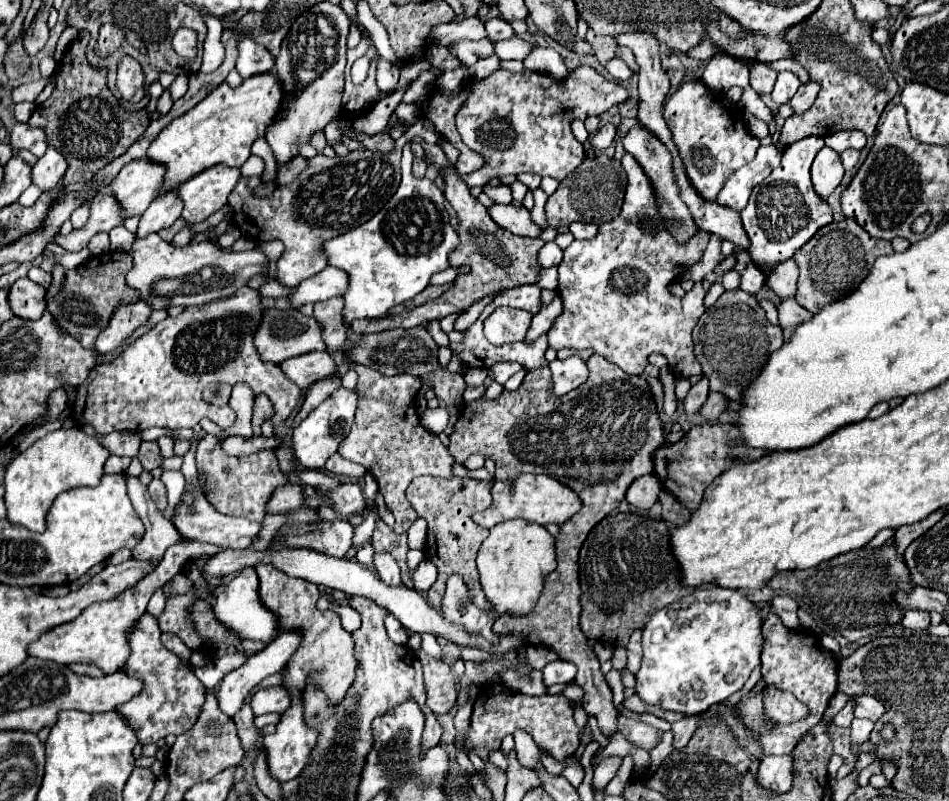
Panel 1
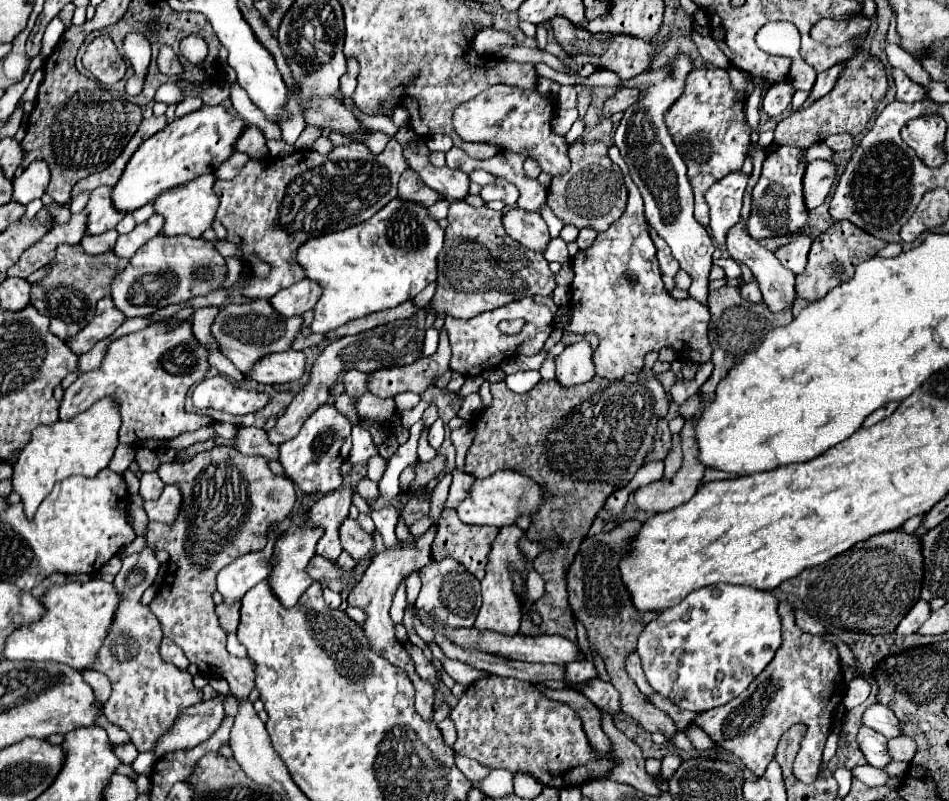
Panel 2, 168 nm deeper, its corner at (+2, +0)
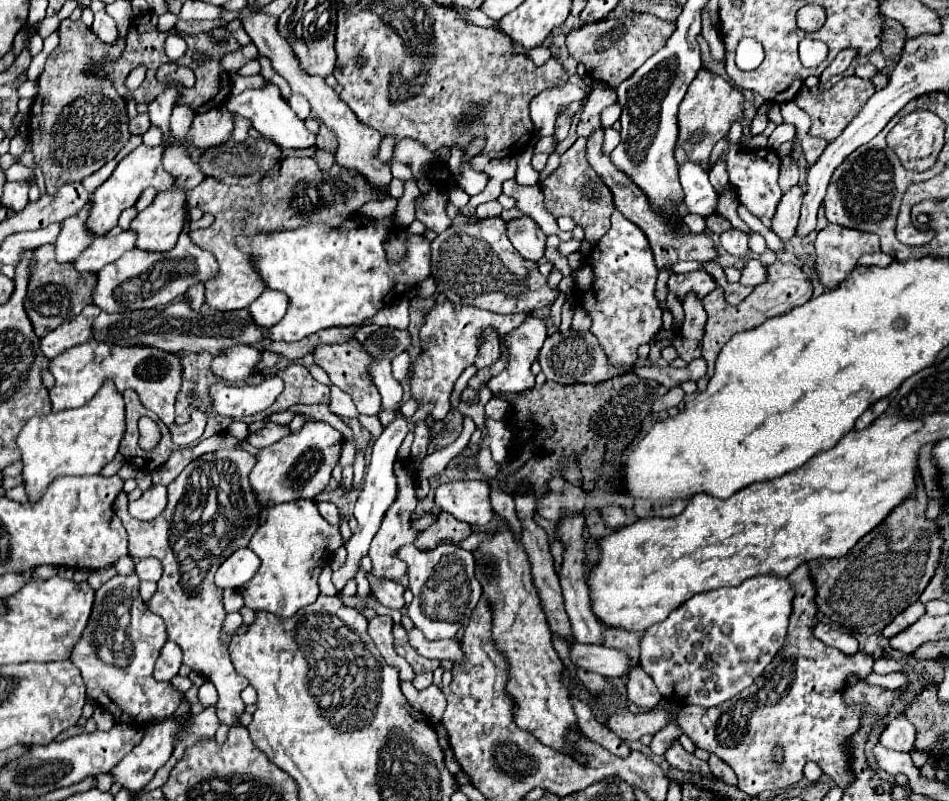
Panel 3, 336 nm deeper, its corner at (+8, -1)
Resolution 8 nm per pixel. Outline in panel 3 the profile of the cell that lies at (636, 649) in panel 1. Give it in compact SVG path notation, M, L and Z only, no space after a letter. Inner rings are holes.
M636 666L634 670L630 670L628 678L628 698L640 708L654 708L662 700L662 694L658 692L650 676L646 676L640 666Z

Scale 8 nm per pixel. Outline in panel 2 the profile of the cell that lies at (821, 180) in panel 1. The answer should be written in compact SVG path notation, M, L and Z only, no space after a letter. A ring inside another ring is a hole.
M812 161L804 171L804 205L808 211L822 205L832 189L836 167L832 161Z

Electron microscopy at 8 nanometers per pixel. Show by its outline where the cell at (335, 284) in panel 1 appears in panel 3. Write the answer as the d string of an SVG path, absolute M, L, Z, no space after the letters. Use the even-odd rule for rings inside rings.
M266 290L254 304L250 304L250 316L256 324L262 324L262 328L272 328L282 320L282 316L288 312L290 298L284 292L278 290Z

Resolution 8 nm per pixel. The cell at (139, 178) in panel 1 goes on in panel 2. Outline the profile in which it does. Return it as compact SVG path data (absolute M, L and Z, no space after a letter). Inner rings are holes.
M96 187L96 191L90 193L90 199L84 209L88 215L86 235L100 235L104 231L110 231L124 217L124 213L114 209L110 201L110 193L112 193L112 187Z

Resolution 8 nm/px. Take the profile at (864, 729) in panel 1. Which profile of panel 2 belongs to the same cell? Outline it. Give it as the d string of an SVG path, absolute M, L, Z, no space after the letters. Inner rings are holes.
M862 727L858 733L858 745L862 749L862 753L866 755L868 763L884 769L888 763L892 763L894 759L888 753L888 739L876 731L872 731L870 727Z

